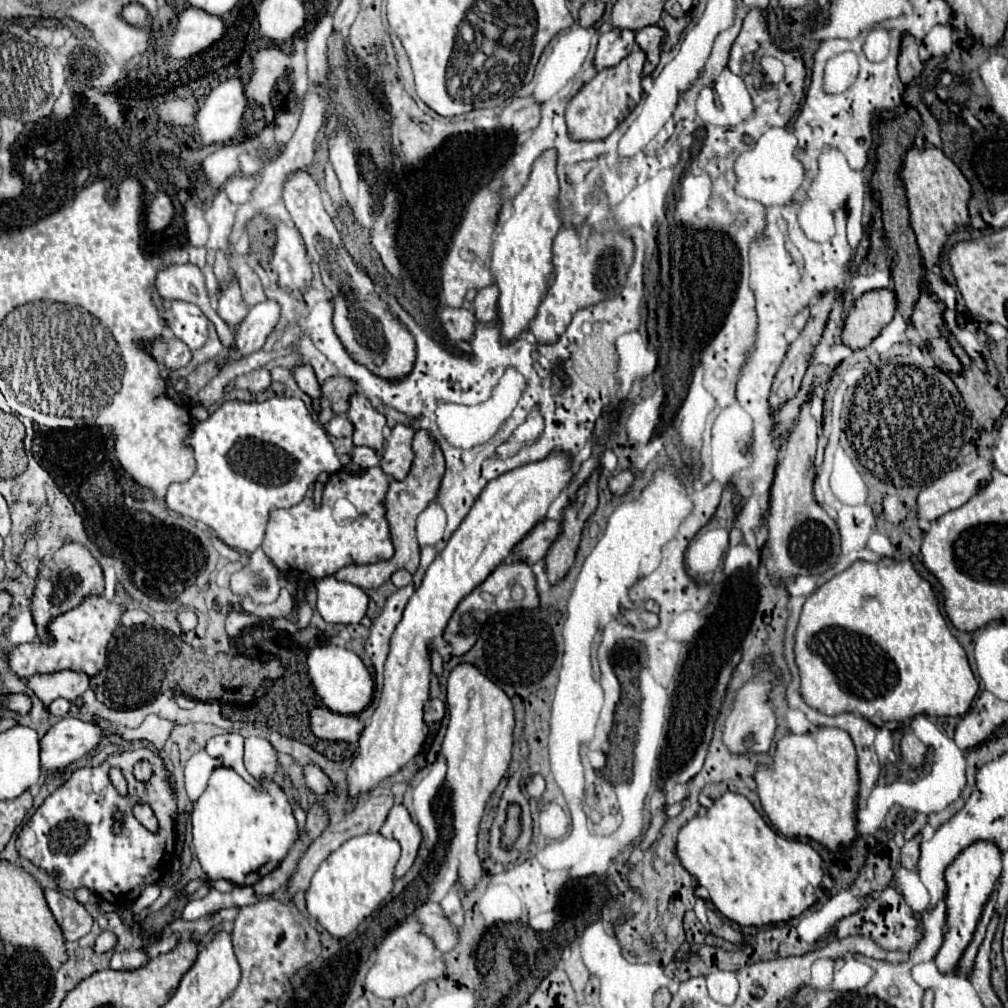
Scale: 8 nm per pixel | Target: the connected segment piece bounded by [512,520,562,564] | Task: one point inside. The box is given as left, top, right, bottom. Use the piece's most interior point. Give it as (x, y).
(535, 546)

